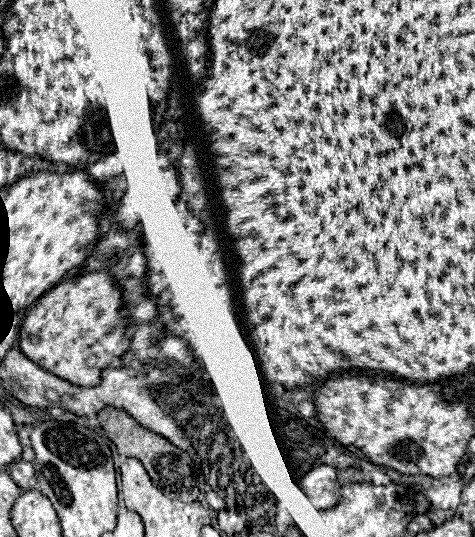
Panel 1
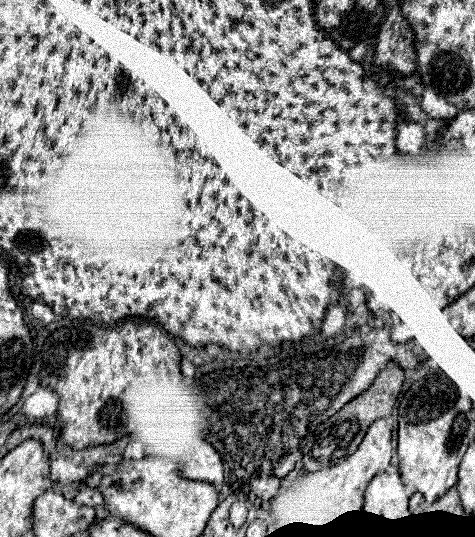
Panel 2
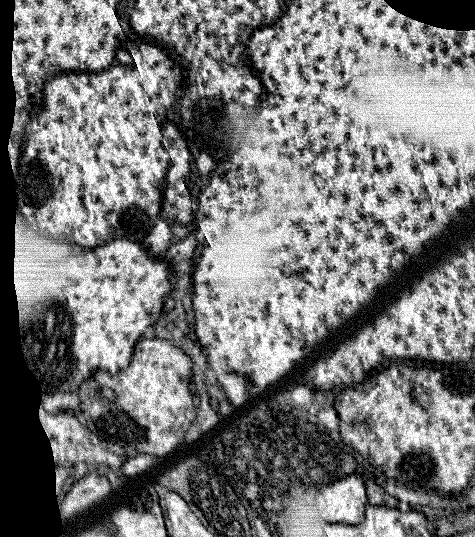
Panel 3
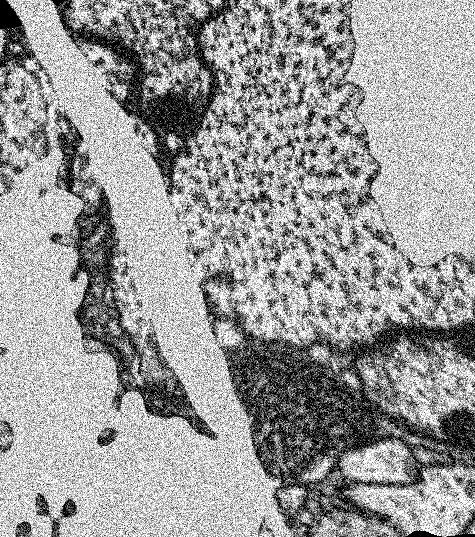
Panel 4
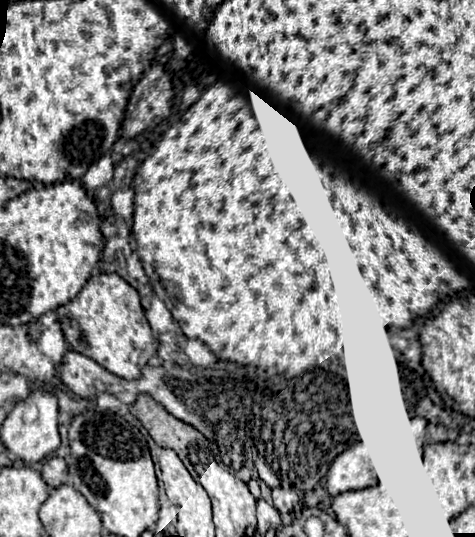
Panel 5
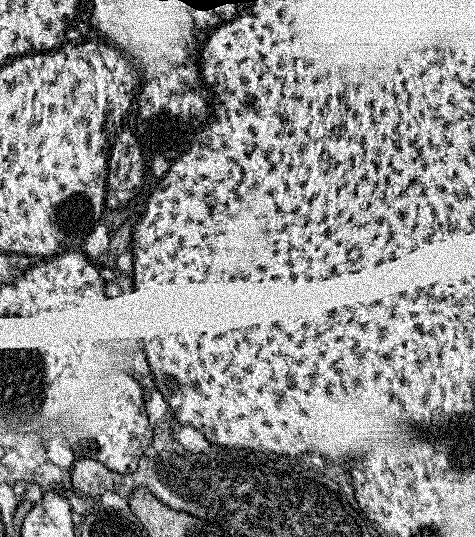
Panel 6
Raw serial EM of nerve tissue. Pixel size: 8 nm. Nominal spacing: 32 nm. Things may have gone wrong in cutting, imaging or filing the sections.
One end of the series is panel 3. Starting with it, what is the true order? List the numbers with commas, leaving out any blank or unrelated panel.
3, 4, 6, 5, 2, 1

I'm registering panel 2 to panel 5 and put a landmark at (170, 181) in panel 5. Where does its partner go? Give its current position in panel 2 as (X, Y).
(356, 125)

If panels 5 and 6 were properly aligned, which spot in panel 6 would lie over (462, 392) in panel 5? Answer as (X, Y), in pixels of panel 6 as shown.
(396, 532)

